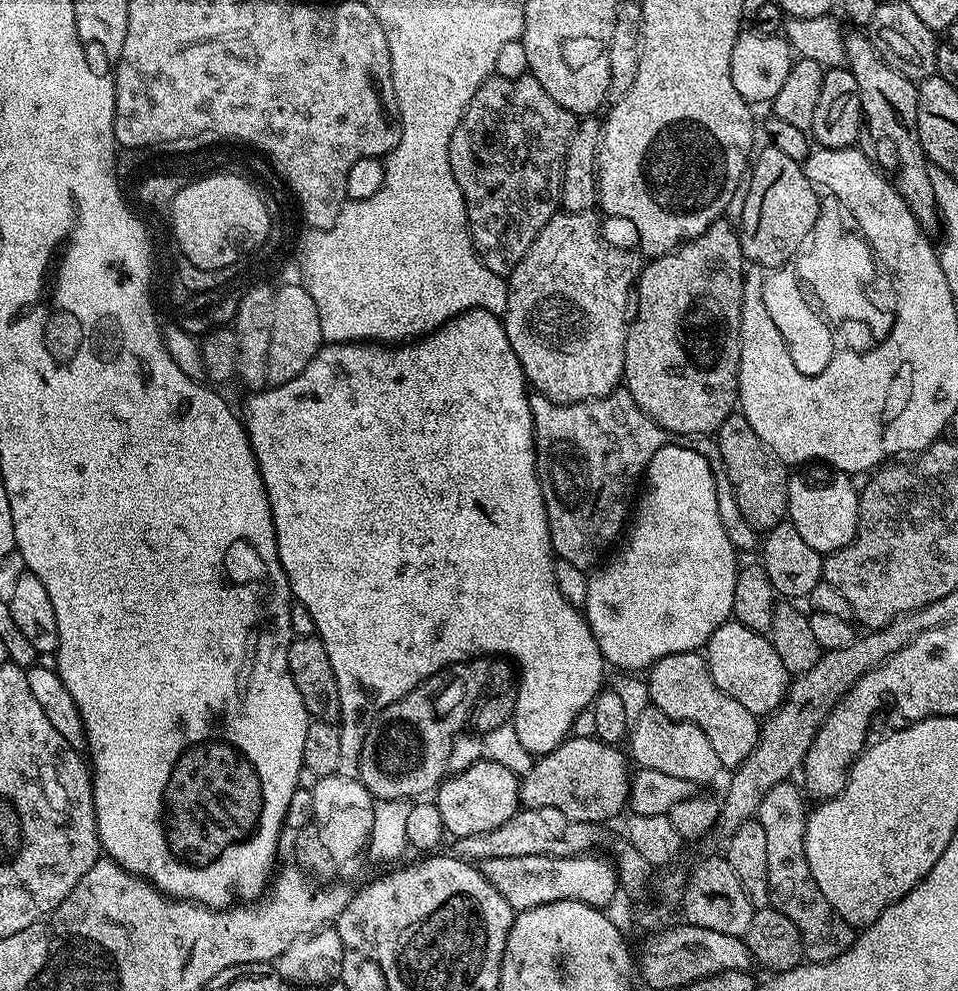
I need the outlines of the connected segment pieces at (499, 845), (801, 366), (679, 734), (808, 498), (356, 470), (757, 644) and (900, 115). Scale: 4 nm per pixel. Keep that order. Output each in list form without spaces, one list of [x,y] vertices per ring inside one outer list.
[[[521,807],[519,812],[510,818],[510,822],[502,822],[498,830],[486,830],[486,834],[470,834],[461,836],[455,841],[454,855],[457,860],[481,862],[492,858],[519,858],[526,855],[542,856],[583,856],[589,850],[596,850],[604,839],[607,838],[607,827],[604,824],[591,824],[590,822],[574,822],[566,818],[560,810],[553,808],[526,808]]]
[[[787,264],[767,273],[763,282],[762,298],[767,314],[778,327],[778,332],[782,334],[794,368],[807,377],[820,374],[836,355],[834,338],[829,328],[831,325],[821,316],[811,301],[806,300],[808,296],[797,276],[795,265]]]
[[[651,706],[631,725],[631,744],[631,759],[639,767],[662,770],[662,774],[674,774],[674,778],[703,782],[714,779],[716,772],[721,771],[718,754],[714,754],[714,746],[710,746],[710,738],[706,738],[706,734],[702,734],[698,726],[681,720],[672,720]]]
[[[793,475],[788,481],[788,515],[787,519],[791,520],[794,530],[802,534],[802,538],[814,550],[821,554],[836,552],[840,548],[845,548],[856,536],[856,527],[858,526],[858,502],[860,494],[857,485],[852,485],[847,475],[833,475],[833,480],[828,480],[825,484],[807,484],[802,477]]]
[[[475,308],[447,320],[427,336],[403,346],[381,346],[376,342],[325,343],[318,354],[310,358],[306,370],[302,370],[298,378],[253,391],[249,396],[252,397],[248,400],[248,409],[242,412],[242,423],[248,431],[252,455],[256,457],[272,511],[278,558],[288,575],[295,603],[306,606],[306,610],[310,610],[310,618],[314,618],[316,635],[326,650],[326,658],[330,660],[330,670],[334,672],[338,686],[338,727],[342,742],[339,773],[359,777],[362,742],[376,721],[376,715],[386,710],[386,706],[398,702],[398,698],[410,694],[410,690],[443,668],[463,664],[466,660],[492,658],[497,654],[511,658],[518,665],[512,719],[518,742],[533,756],[554,751],[572,732],[575,718],[591,705],[602,690],[602,657],[591,626],[585,620],[585,613],[568,604],[556,585],[556,560],[546,506],[536,477],[536,443],[532,437],[532,415],[528,405],[530,388],[525,383],[518,354],[514,354],[510,338],[506,338],[503,319],[495,312]]]
[[[730,618],[710,634],[702,655],[708,661],[710,678],[714,678],[718,690],[730,694],[734,702],[742,702],[757,718],[767,717],[784,701],[790,677],[786,666],[782,666],[782,658],[778,658],[778,650],[774,650],[765,633],[750,630]]]
[[[849,31],[844,37],[844,44],[846,64],[854,74],[854,82],[858,82],[860,95],[862,127],[858,147],[860,151],[868,153],[876,167],[894,186],[894,190],[902,194],[902,202],[910,206],[910,214],[914,214],[921,228],[929,234],[935,233],[935,228],[939,229],[942,221],[934,189],[930,184],[928,157],[924,155],[918,138],[917,85],[910,78],[898,74],[898,70],[891,68],[885,60],[881,60],[872,41],[863,31]]]

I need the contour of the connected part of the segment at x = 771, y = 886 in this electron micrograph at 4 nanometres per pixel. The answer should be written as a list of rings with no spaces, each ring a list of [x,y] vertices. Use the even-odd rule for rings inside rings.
[[[791,779],[778,782],[762,798],[762,806],[758,806],[755,819],[762,822],[762,831],[766,834],[766,878],[768,879],[768,902],[771,908],[786,914],[794,926],[798,926],[798,934],[802,938],[804,958],[807,963],[821,964],[838,958],[855,942],[857,933],[852,925],[846,923],[839,914],[822,898],[822,890],[818,890],[818,882],[810,874],[810,866],[806,862],[804,849],[804,823],[808,820],[808,812],[804,808],[805,793],[799,783],[792,784]]]

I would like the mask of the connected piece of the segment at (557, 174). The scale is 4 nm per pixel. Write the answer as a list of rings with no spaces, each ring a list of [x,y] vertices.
[[[530,74],[516,76],[513,80],[500,75],[489,76],[474,98],[470,98],[460,124],[450,138],[450,170],[464,195],[468,230],[478,258],[494,270],[494,274],[507,278],[560,208],[564,163],[578,120],[573,112],[558,106]]]

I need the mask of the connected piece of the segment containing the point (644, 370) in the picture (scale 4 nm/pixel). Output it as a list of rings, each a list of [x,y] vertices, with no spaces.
[[[724,218],[715,220],[702,234],[692,240],[687,240],[673,252],[658,256],[647,261],[641,267],[640,275],[634,285],[634,319],[628,326],[628,337],[624,343],[624,375],[623,387],[638,402],[638,406],[658,426],[667,432],[679,436],[706,436],[716,433],[726,422],[731,412],[737,411],[740,399],[740,319],[742,318],[742,290],[744,289],[744,274],[746,261],[740,245],[740,233]]]

